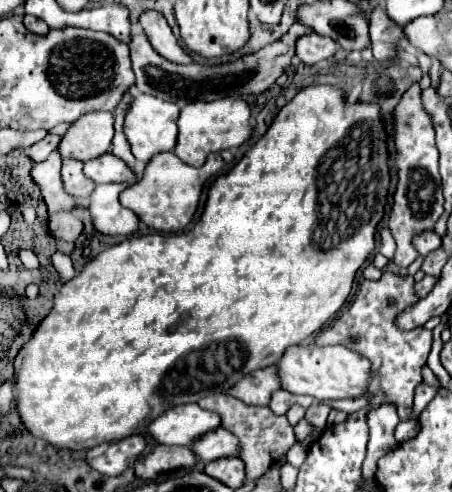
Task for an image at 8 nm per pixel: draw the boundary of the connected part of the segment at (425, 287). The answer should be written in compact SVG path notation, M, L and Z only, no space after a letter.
M426 274L420 282L416 282L416 284L414 284L414 292L418 294L418 298L424 298L424 296L432 290L432 286L434 286L434 284L436 284L436 278Z

